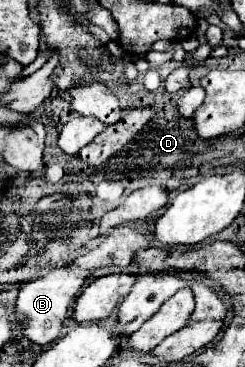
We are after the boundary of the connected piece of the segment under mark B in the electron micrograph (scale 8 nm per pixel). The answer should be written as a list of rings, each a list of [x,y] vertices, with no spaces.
[[[62,266],[62,268],[54,268],[50,270],[46,276],[34,280],[34,282],[26,282],[20,288],[20,294],[16,298],[16,320],[20,324],[20,328],[24,330],[24,336],[34,342],[34,344],[50,344],[58,338],[60,328],[64,324],[64,320],[68,318],[74,300],[80,296],[84,284],[88,282],[88,272],[76,268],[76,266]]]

